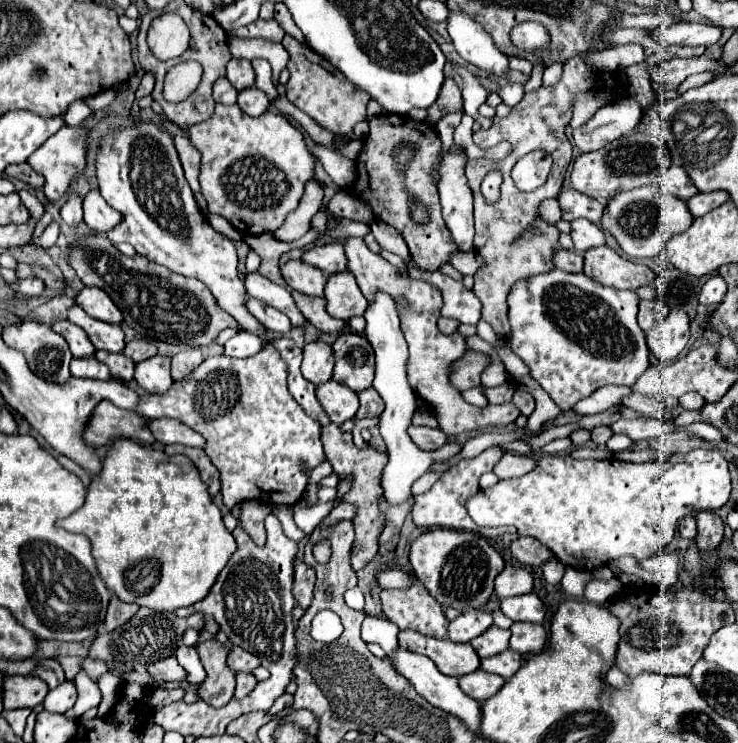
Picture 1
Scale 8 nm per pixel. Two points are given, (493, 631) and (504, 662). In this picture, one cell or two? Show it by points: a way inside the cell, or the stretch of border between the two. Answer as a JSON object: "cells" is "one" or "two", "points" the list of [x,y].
{"cells":"two","points":[[481,658],[492,657],[493,655],[502,653],[503,651],[505,651],[505,649],[510,648]]}

